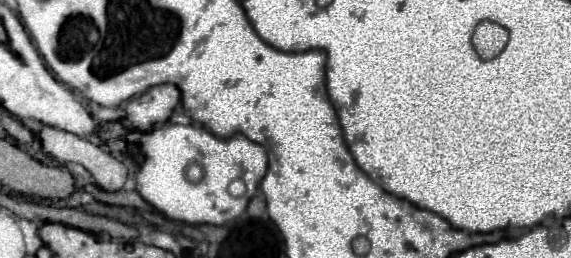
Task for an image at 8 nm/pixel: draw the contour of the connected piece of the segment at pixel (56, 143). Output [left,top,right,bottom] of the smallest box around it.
[40,126,128,192]

